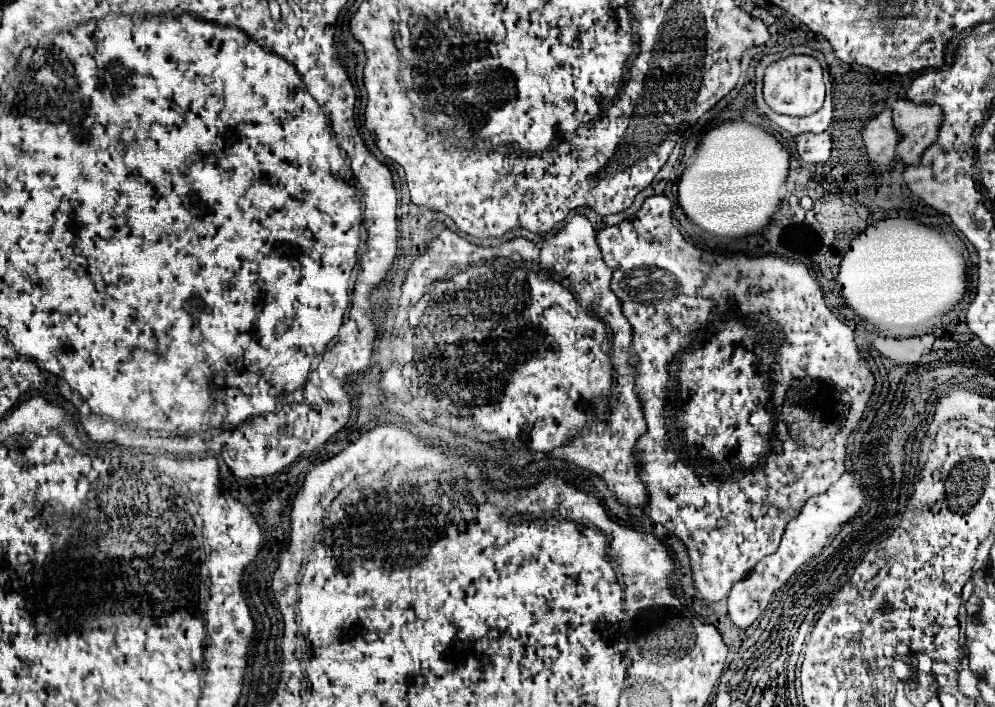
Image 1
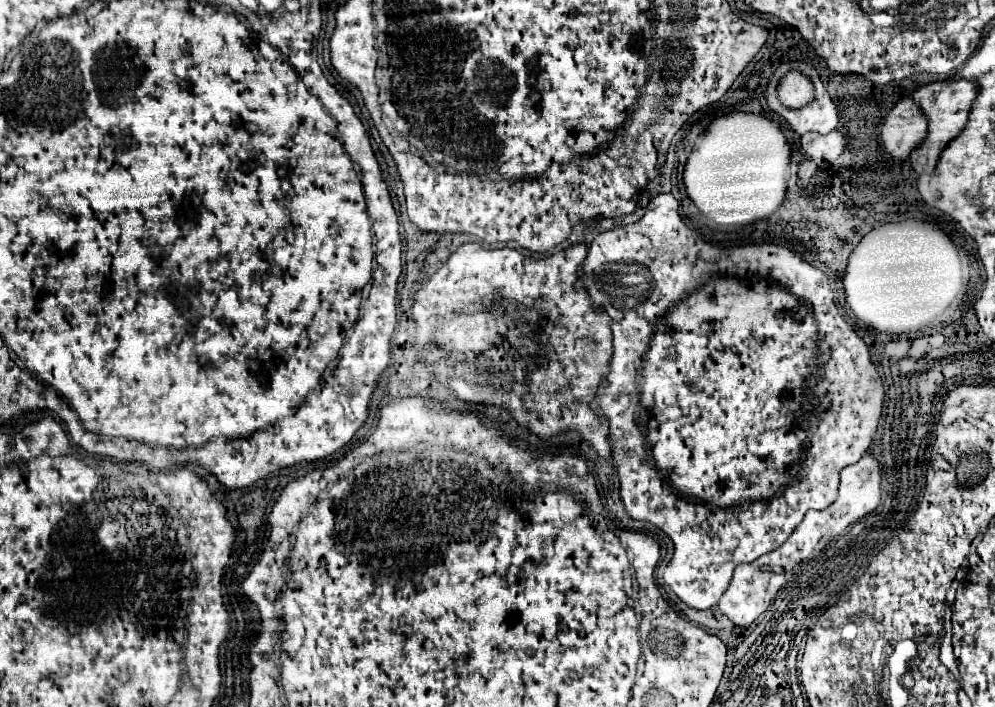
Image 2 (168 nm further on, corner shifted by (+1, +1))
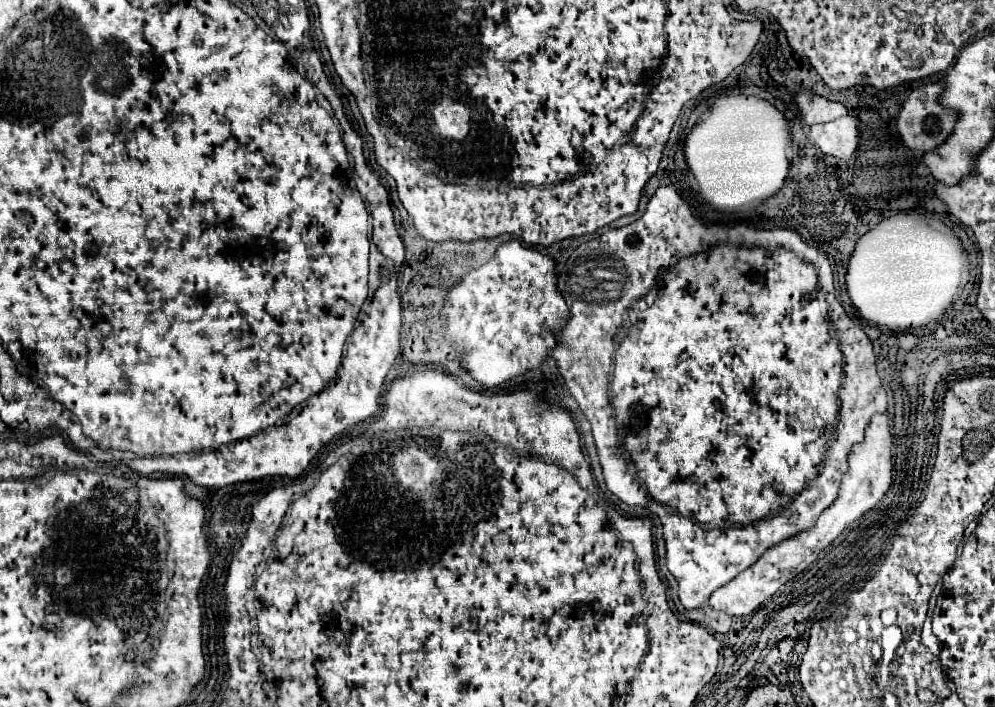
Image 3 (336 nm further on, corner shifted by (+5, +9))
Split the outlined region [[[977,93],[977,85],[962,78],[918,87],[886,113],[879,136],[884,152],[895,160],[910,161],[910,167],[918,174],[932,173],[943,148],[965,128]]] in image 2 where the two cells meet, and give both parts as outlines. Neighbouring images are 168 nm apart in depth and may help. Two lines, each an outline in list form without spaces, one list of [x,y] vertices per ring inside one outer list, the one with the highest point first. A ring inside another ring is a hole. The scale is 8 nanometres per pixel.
[[[967,79],[937,81],[923,87],[918,87],[916,91],[911,92],[910,99],[921,109],[926,118],[927,135],[919,146],[910,153],[908,161],[910,167],[918,174],[932,173],[939,159],[939,155],[947,143],[961,133],[968,121],[968,115],[971,112],[971,105],[978,93],[978,87],[974,82]]]
[[[907,96],[896,101],[886,113],[879,140],[888,156],[905,161],[926,135],[926,118],[910,96]]]

